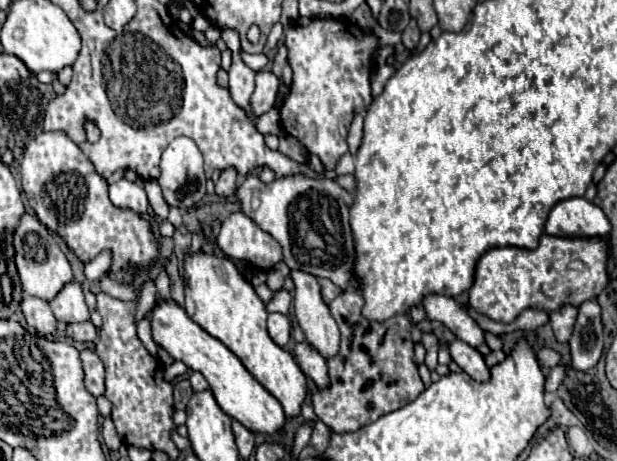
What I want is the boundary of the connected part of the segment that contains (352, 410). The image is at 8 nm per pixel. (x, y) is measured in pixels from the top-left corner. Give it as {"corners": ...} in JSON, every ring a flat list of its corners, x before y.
{"corners":[[356,289,342,291,330,303,330,313,342,333,340,349,326,359,330,385,326,389,318,387,310,395,318,419,336,433,358,431,360,427,374,423,380,415,414,401,424,391,414,361,414,343,410,337,412,323,408,315,394,315,378,323,362,317,362,307,364,297]]}

